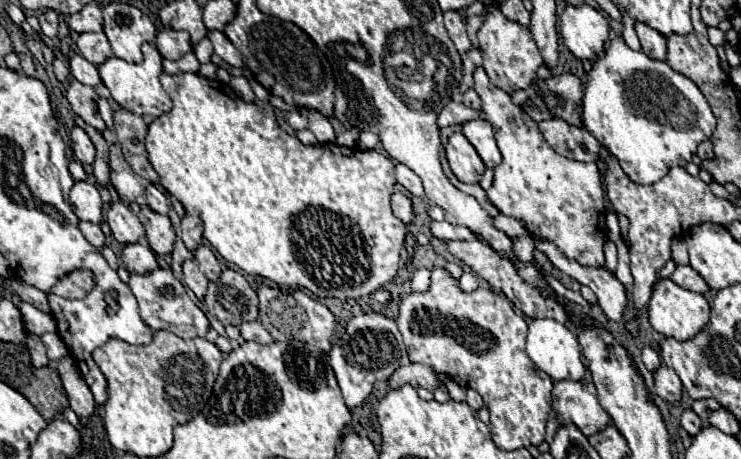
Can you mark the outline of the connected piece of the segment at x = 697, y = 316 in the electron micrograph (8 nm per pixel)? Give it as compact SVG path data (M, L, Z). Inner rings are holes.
M660 280L654 286L654 292L652 292L652 298L648 304L648 318L650 318L650 324L656 332L660 332L664 336L672 336L676 340L692 340L698 332L702 332L708 326L710 304L698 292L690 292L686 288L680 288L672 280Z

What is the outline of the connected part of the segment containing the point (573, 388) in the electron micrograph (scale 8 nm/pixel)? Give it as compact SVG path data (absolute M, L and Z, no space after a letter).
M554 382L552 412L560 426L574 424L586 438L602 432L612 420L598 402L592 382Z

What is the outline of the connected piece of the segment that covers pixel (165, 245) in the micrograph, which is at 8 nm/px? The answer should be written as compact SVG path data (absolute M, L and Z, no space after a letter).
M146 206L142 208L138 218L146 228L146 240L148 240L150 248L160 256L170 254L172 248L174 248L174 238L176 238L174 230L172 230L172 224L170 224L170 218L162 216L162 214L156 214Z

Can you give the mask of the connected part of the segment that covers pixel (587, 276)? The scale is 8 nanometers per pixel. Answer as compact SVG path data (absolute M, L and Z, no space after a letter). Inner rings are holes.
M536 238L534 244L538 250L542 250L550 258L550 262L560 272L564 272L564 274L576 278L580 284L588 286L598 296L598 304L610 320L622 320L622 316L626 312L626 304L628 304L626 288L622 282L616 280L616 276L612 272L608 272L606 268L586 268L586 266L580 266L578 262L570 262L548 240Z

